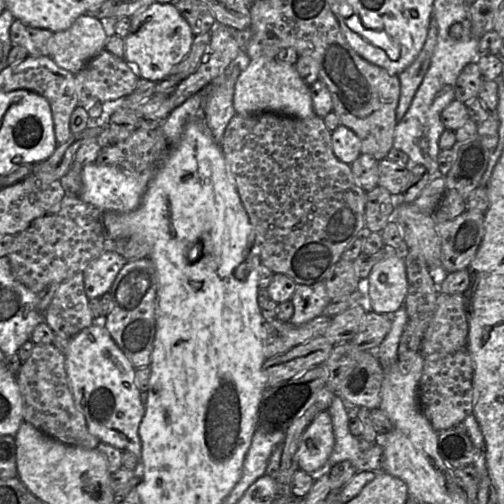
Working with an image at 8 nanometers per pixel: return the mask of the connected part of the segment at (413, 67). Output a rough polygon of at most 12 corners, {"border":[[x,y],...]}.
{"border":[[433,16],[420,53],[398,75],[397,123],[409,109],[430,66],[437,43]]}

